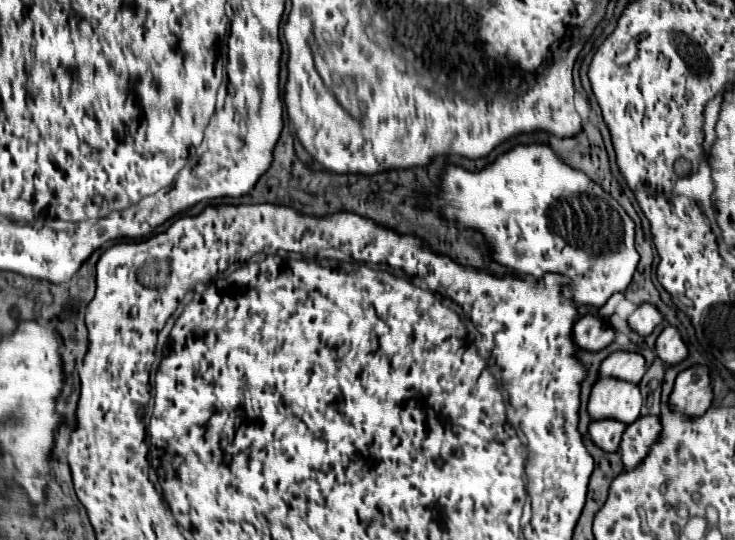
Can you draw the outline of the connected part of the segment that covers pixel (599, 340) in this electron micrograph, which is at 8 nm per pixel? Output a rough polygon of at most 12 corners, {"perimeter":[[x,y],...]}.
{"perimeter":[[596,315],[572,327],[572,341],[584,351],[602,351],[614,331]]}

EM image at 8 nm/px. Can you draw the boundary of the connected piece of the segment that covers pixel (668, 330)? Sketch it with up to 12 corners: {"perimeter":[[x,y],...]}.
{"perimeter":[[666,325],[654,353],[664,367],[686,359],[678,329]]}

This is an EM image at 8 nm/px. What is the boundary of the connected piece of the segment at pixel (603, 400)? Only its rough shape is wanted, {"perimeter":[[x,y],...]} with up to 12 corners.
{"perimeter":[[602,379],[592,387],[592,421],[630,425],[640,417],[638,385]]}

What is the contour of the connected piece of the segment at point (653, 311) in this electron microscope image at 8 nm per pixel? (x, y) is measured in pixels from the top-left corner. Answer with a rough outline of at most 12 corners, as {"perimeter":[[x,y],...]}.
{"perimeter":[[650,303],[628,315],[628,325],[648,337],[662,323],[660,311]]}

